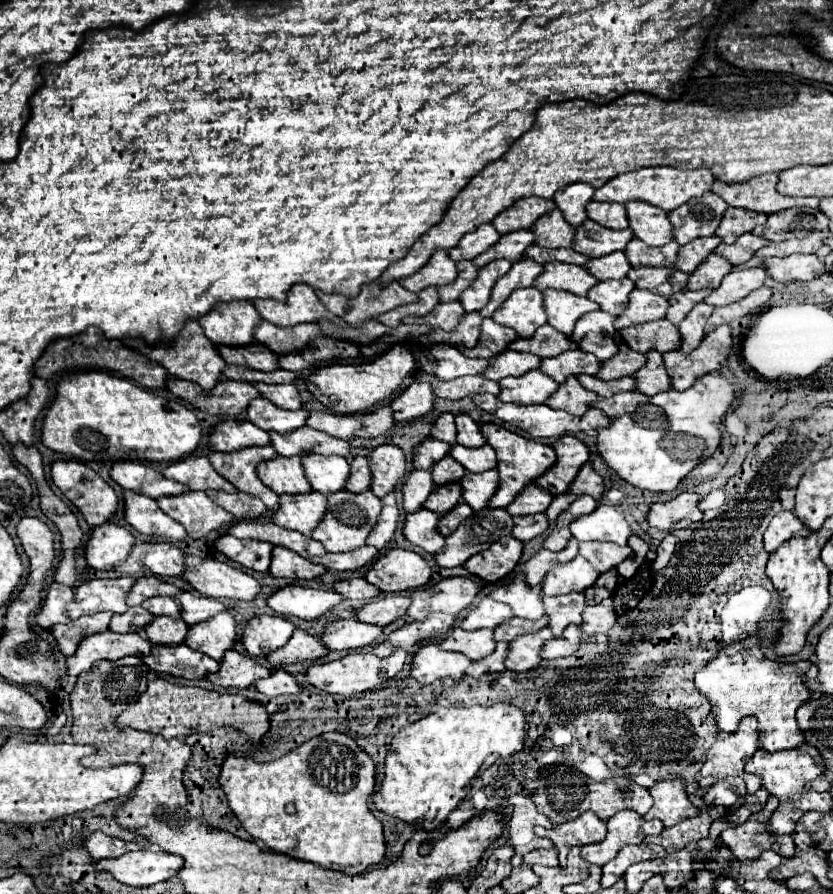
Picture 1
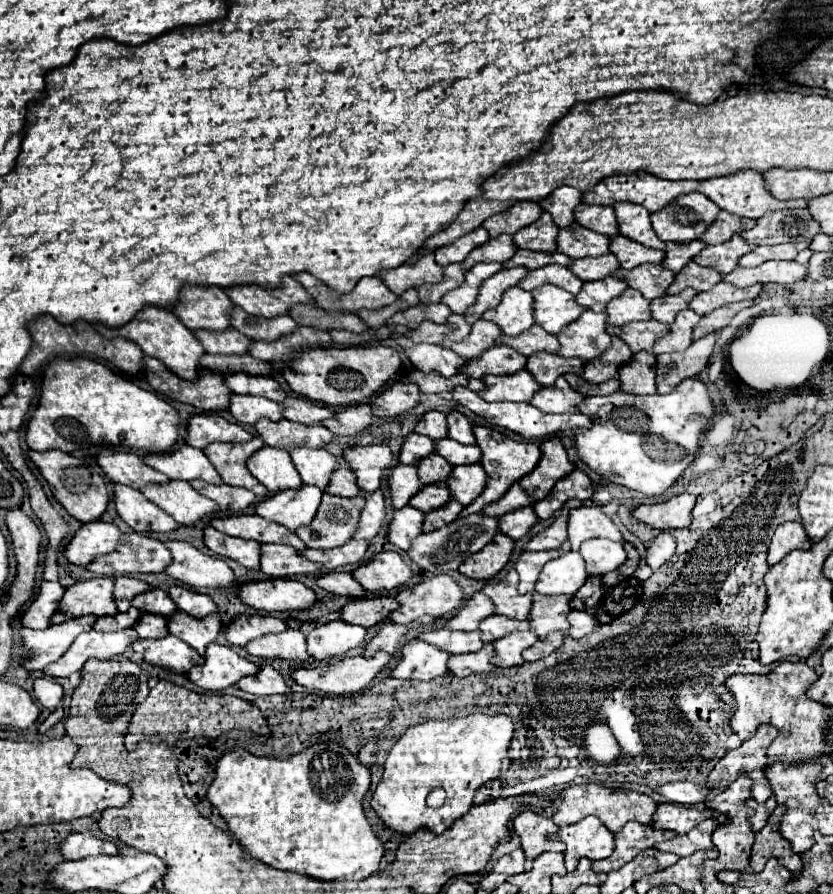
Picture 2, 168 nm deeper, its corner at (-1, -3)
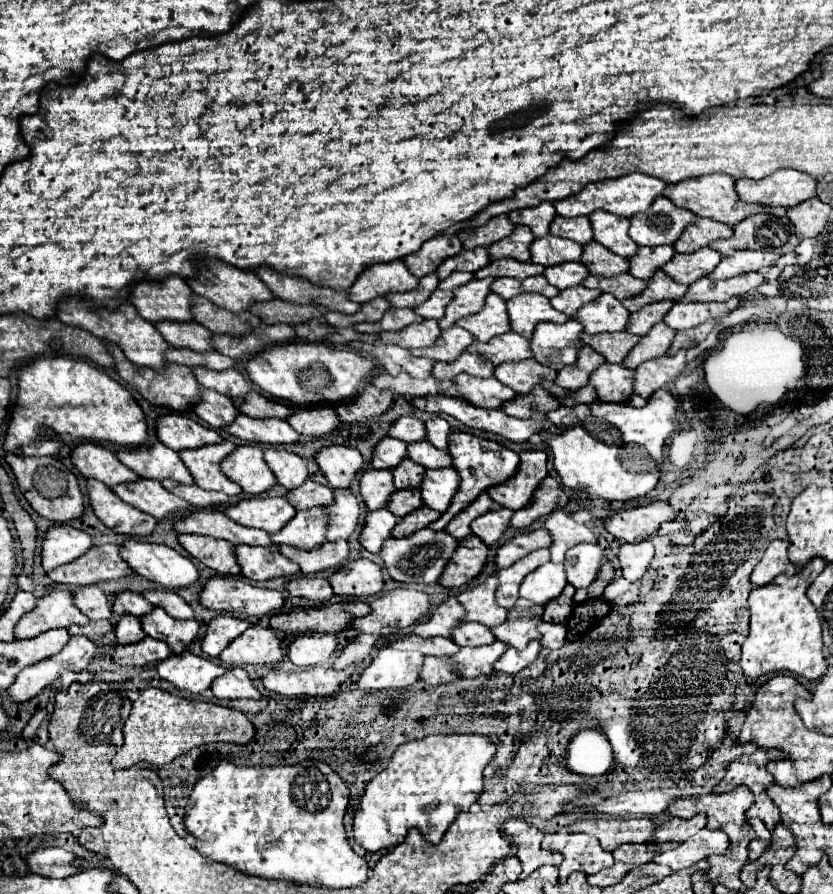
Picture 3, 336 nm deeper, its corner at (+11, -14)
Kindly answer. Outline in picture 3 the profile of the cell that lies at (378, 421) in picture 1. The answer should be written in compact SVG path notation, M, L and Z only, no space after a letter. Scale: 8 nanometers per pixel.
M333 407L297 409L291 415L291 427L307 437L325 437L339 429L339 415Z

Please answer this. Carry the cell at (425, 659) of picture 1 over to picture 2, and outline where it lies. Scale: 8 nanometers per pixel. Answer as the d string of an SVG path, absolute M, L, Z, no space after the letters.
M415 638L403 646L401 658L389 676L401 680L433 680L449 672L447 658L447 652Z

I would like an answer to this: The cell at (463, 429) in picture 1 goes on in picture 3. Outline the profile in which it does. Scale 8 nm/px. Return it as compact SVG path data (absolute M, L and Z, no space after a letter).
M435 417L435 419L429 419L425 423L425 427L427 427L427 441L433 443L437 449L447 451L449 449L449 435L451 435L449 423L441 417Z

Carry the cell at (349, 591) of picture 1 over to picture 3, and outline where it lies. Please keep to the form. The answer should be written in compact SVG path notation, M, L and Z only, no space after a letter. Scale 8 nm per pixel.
M297 577L285 585L285 589L295 597L305 597L313 601L327 603L333 599L333 589L323 577Z

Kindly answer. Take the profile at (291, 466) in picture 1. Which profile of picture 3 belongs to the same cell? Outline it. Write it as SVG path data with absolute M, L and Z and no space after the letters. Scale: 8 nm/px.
M257 445L237 447L229 457L225 457L221 471L247 495L261 495L277 485L273 471L263 459L263 449Z

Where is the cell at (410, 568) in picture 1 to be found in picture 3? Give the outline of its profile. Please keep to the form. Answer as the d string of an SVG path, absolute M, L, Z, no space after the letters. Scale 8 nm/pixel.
M357 559L341 567L329 577L335 595L343 597L373 597L383 591L381 567L369 559Z

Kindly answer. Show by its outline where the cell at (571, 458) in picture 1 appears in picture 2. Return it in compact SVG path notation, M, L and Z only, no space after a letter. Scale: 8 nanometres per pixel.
M549 438L541 444L539 464L535 466L533 472L523 476L519 484L533 500L543 500L551 492L553 484L563 476L567 476L571 470L573 470L573 464L569 462L561 440Z

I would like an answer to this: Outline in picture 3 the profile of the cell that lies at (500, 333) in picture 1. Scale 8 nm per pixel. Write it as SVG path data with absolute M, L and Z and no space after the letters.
M451 327L447 331L443 331L443 335L437 339L437 343L433 347L425 347L425 349L415 349L411 351L417 357L427 357L433 361L445 361L451 363L453 359L457 359L461 353L467 351L469 345L473 345L477 339L461 327Z

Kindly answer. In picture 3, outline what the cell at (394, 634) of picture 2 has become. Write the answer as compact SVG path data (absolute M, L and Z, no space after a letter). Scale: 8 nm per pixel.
M361 633L355 641L351 641L351 643L343 649L343 653L335 659L333 667L335 667L335 669L345 669L345 667L349 667L349 665L353 665L353 663L359 665L359 663L367 661L367 659L371 657L371 651L373 651L375 643L377 643L381 637L385 637L385 633L379 633L379 635L365 635L365 633Z

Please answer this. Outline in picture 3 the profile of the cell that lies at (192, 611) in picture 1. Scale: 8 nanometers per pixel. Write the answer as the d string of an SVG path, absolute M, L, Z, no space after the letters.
M155 589L155 591L145 591L143 597L153 603L155 607L165 609L171 617L175 619L193 619L193 609L185 603L185 599L181 599L175 591L163 591L163 589Z

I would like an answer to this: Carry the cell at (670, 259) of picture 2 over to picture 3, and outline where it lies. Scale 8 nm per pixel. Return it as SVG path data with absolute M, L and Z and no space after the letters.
M641 247L639 255L629 259L629 263L631 263L631 271L629 273L639 277L639 279L649 281L653 277L653 273L663 267L663 263L673 259L673 255L675 255L673 247L655 247L655 249Z

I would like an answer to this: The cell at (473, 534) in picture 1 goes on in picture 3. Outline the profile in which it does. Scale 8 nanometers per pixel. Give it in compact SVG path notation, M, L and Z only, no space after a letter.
M423 529L423 531L417 531L415 535L403 537L403 539L391 537L379 555L383 557L387 571L395 581L401 581L401 583L437 583L439 577L443 575L451 555L457 551L457 547L459 547L459 541L453 535L449 535L447 531Z

